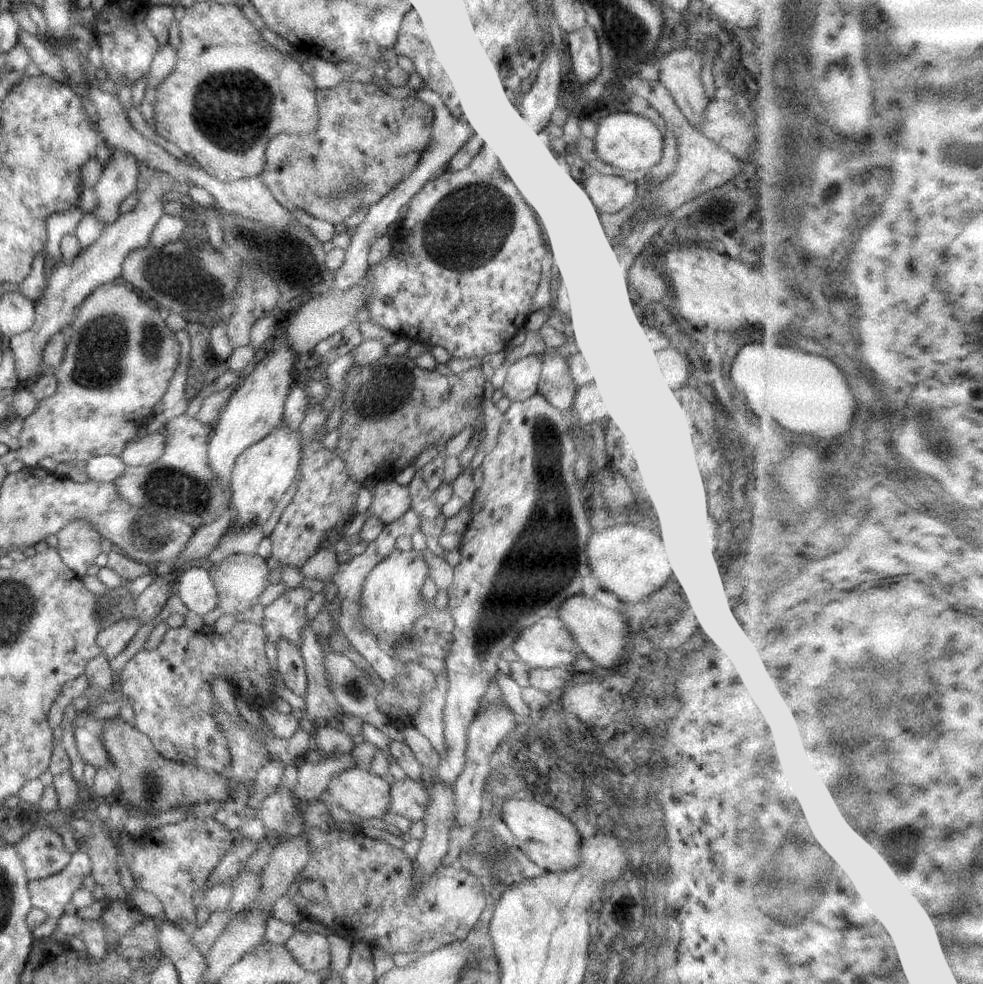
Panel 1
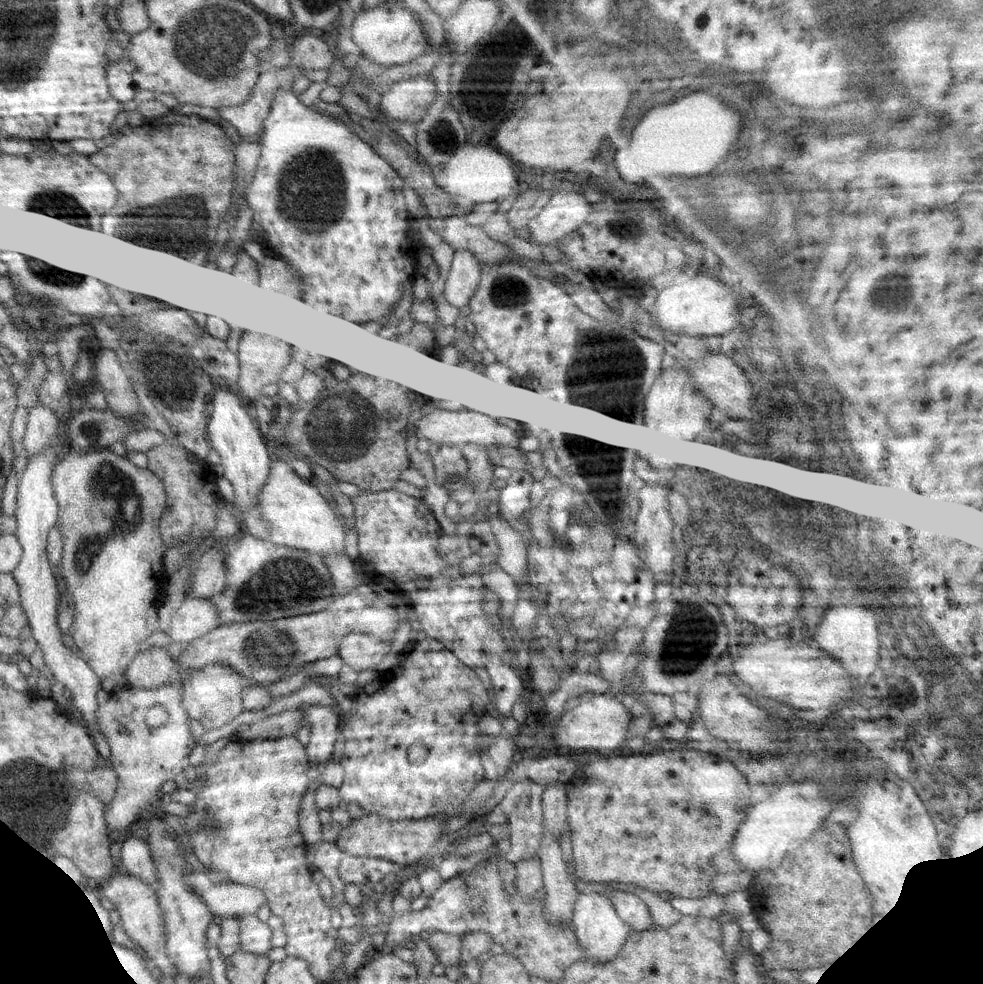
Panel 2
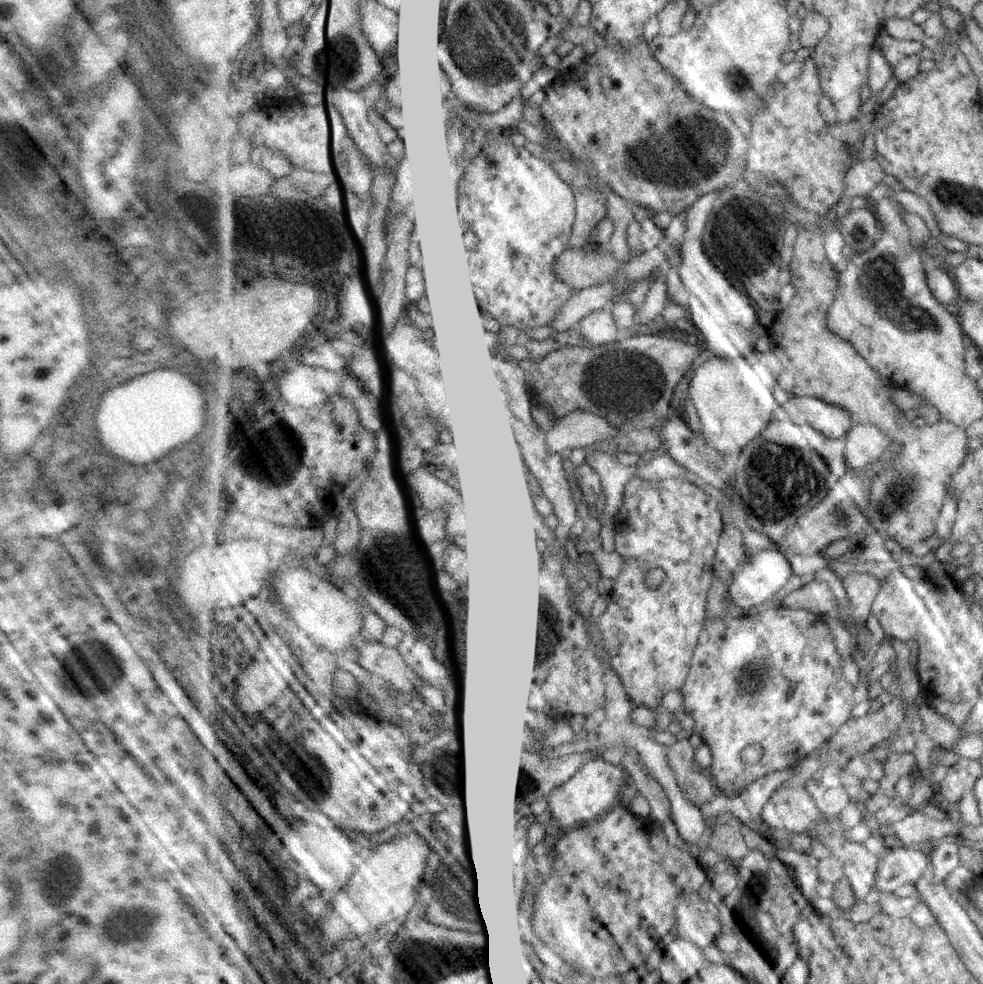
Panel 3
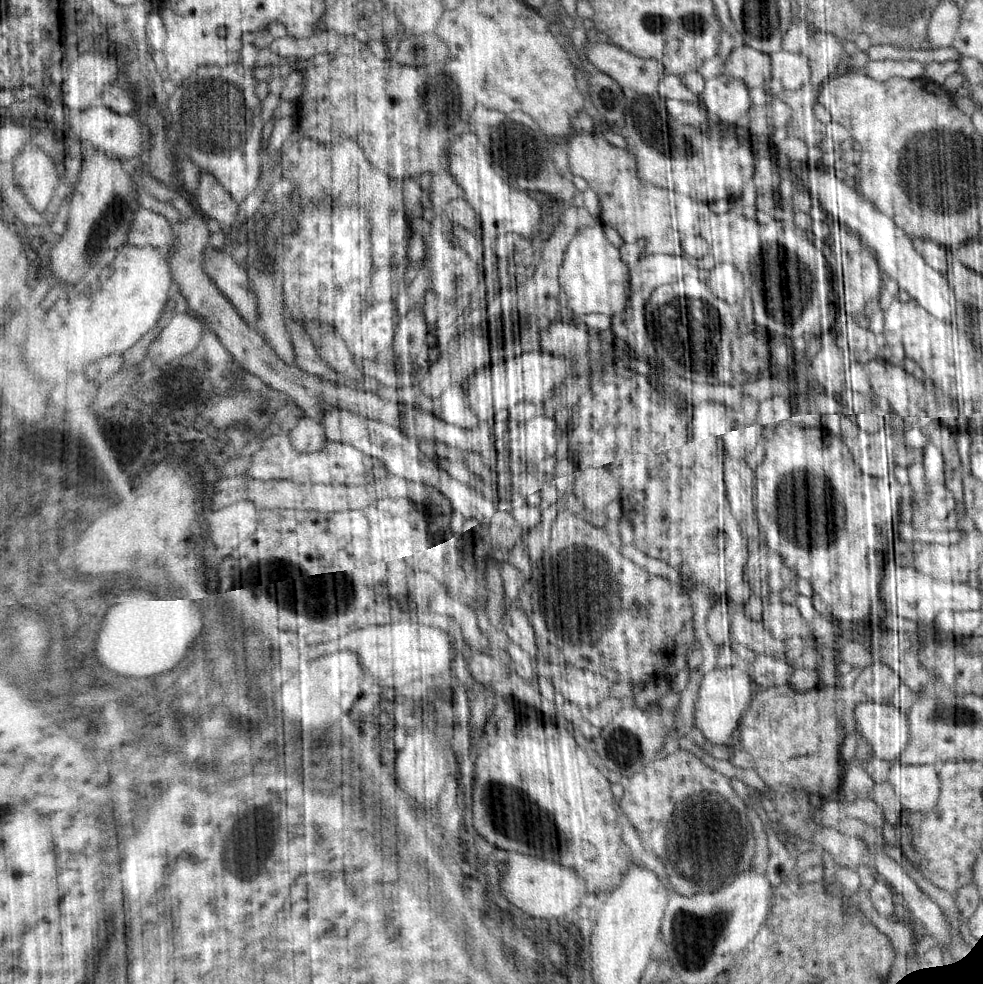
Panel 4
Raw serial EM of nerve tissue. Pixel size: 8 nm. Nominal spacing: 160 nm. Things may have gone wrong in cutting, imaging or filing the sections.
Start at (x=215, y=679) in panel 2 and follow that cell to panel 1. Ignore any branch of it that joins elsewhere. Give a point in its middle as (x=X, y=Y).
(x=79, y=544)

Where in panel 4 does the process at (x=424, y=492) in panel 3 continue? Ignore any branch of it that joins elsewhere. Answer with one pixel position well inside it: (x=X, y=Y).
(x=272, y=494)

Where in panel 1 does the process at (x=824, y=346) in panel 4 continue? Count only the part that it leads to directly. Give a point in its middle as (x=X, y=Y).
(x=30, y=618)

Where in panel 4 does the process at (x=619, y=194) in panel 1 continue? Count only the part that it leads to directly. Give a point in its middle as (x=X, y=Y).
(x=182, y=334)

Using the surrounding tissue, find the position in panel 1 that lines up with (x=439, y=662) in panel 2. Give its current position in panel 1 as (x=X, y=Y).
(x=255, y=649)

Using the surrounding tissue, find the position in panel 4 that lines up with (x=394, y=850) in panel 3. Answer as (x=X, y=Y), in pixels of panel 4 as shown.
(x=625, y=850)

